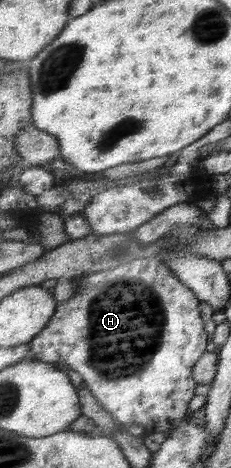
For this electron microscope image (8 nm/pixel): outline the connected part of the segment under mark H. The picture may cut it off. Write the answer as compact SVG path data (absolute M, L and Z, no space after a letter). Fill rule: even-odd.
M144 257L126 266L122 265L109 271L87 274L82 277L79 288L73 293L73 296L68 301L59 305L57 313L54 314L49 326L33 339L31 342L32 349L28 357L71 368L79 372L87 386L104 404L104 408L124 425L137 425L147 435L172 432L188 421L191 416L191 410L188 406L192 403L192 399L196 397L197 387L200 385L199 381L195 378L195 370L202 356L208 352L208 341L210 341L208 333L212 330L212 327L211 324L204 323L204 317L202 317L200 312L202 302L197 296L197 292L193 288L188 287L186 282L182 281L180 276L174 272L174 269L169 264L163 262L160 257Z

